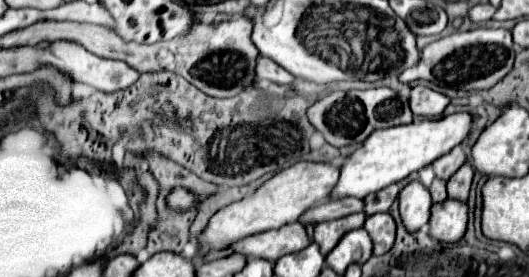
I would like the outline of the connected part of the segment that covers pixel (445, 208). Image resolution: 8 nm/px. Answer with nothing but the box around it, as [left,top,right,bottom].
[430,200,468,242]

